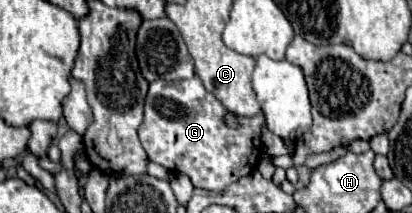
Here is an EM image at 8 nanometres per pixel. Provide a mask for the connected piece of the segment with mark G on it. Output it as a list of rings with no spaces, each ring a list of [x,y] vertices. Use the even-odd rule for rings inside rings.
[[[198,75],[186,81],[154,81],[150,83],[144,121],[138,129],[140,143],[146,149],[150,161],[160,163],[168,171],[186,173],[194,187],[206,191],[224,191],[230,183],[246,177],[258,165],[262,155],[260,127],[264,125],[264,115],[240,117],[242,127],[228,127],[222,117],[228,111],[222,103],[204,89]]]

